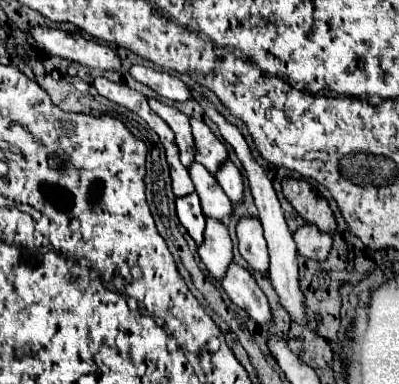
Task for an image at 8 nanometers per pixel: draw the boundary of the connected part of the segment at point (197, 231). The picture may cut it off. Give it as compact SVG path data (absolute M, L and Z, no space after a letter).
M196 194L176 198L176 214L182 226L192 236L192 240L200 246L204 242L204 226L206 226L206 218L200 210L200 198L196 198Z

